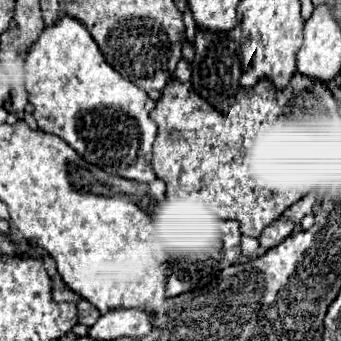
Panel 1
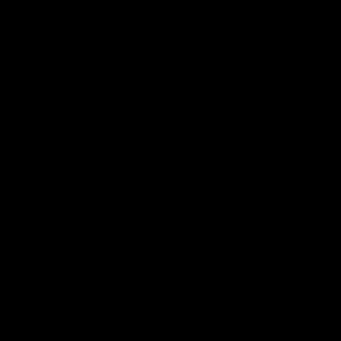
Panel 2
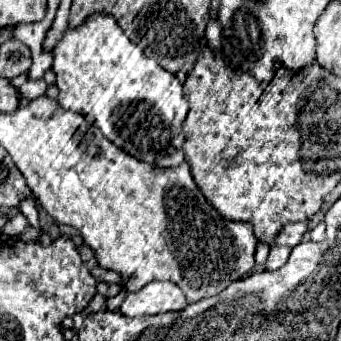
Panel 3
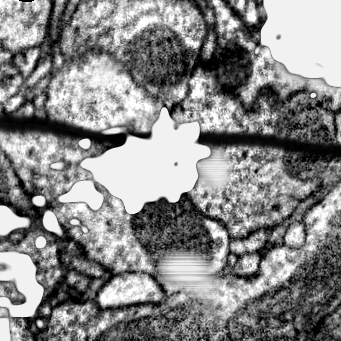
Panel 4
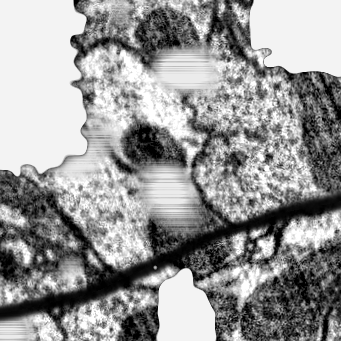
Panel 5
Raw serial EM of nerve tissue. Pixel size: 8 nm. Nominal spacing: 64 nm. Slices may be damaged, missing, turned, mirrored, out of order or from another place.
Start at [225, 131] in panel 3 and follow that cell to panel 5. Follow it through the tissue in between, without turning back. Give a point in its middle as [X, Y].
[276, 164]

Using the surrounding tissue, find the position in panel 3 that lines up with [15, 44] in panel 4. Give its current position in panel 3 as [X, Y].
[22, 18]

